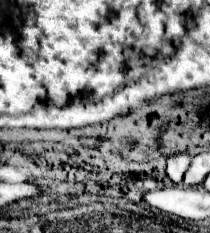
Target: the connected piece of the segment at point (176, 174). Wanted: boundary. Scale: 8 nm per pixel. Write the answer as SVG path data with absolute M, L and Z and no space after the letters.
M174 154L174 156L168 156L166 174L168 174L168 178L170 178L174 184L180 184L184 172L188 170L188 166L190 166L190 156L188 156L188 154Z

